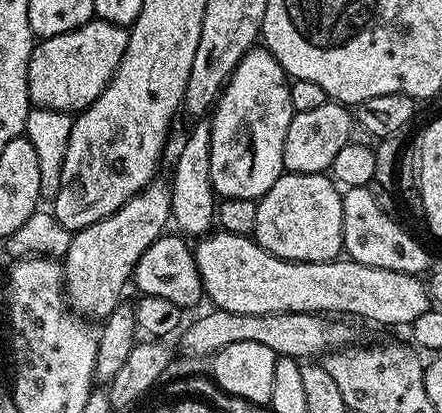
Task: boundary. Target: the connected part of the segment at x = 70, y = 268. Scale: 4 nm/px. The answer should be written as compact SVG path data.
M155 180L135 198L130 198L116 212L112 212L112 216L77 231L71 237L70 247L62 262L66 301L70 309L87 320L105 320L123 301L122 289L131 281L140 256L144 256L146 249L162 237L170 221L169 185L165 181Z

